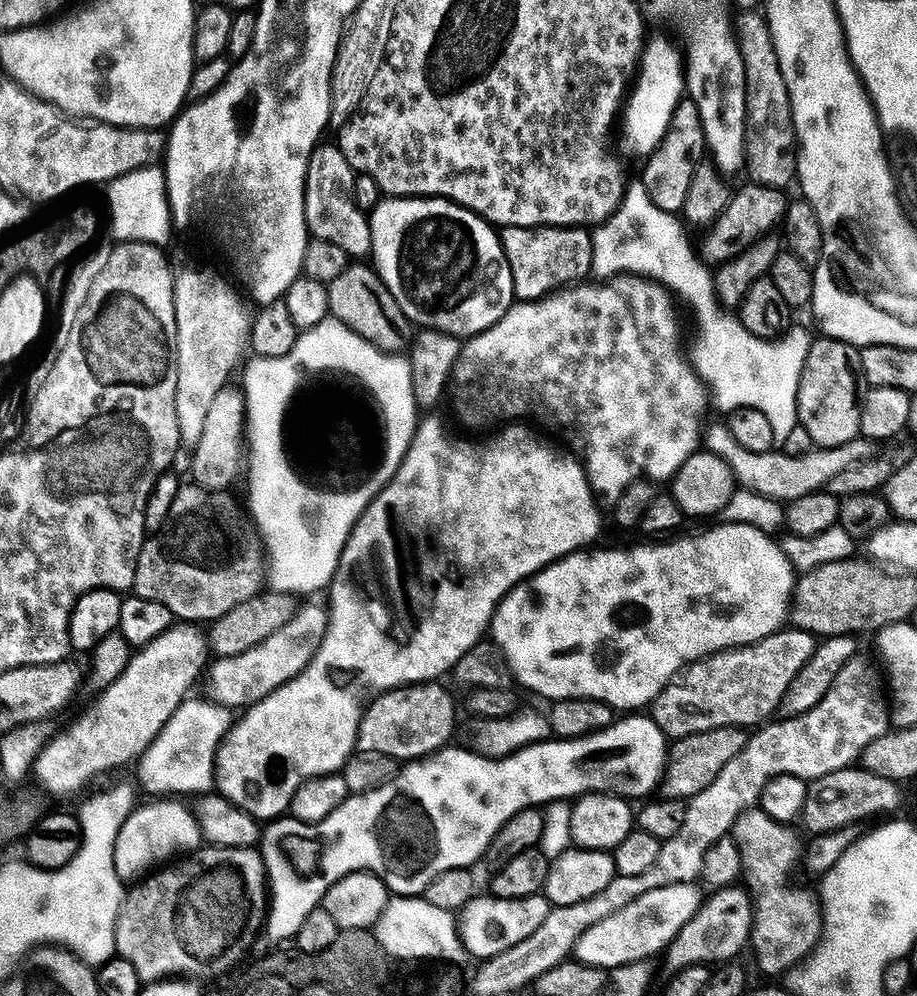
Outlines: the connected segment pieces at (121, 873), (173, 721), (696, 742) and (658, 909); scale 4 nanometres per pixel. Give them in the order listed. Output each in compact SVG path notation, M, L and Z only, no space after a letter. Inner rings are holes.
M160 798L157 800L157 804L148 804L145 808L144 805L137 807L126 822L126 826L122 826L122 834L114 837L115 879L125 882L139 881L153 870L185 854L191 854L201 847L200 823L196 820L195 813L189 807L187 809L179 804L181 802L179 799Z
M204 698L185 700L171 716L162 734L139 757L137 766L141 780L149 781L162 796L201 796L211 793L216 786L216 756L233 723L234 714L231 709Z
M722 726L718 730L706 730L702 734L681 736L668 749L668 760L664 763L664 779L660 781L659 795L665 800L689 802L702 794L718 778L734 758L746 750L750 736L743 728Z
M696 882L670 884L644 893L624 909L610 914L597 925L590 926L575 944L575 959L591 968L605 970L624 967L640 960L651 961L654 956L659 957L680 933L682 926L686 926L686 922L698 914L705 899L705 889Z

